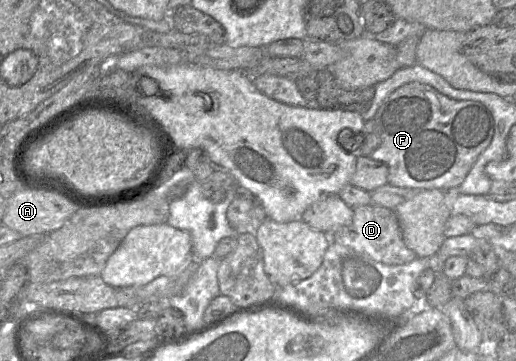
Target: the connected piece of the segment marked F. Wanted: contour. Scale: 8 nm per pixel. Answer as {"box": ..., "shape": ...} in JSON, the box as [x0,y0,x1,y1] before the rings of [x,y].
{"box":[367,82,494,190],"shape":[[[412,82],[389,94],[374,115],[367,121],[375,124],[380,145],[369,158],[388,168],[387,184],[394,187],[421,190],[458,188],[479,155],[489,146],[494,134],[494,122],[488,109],[477,101],[454,100],[431,86]]]}

